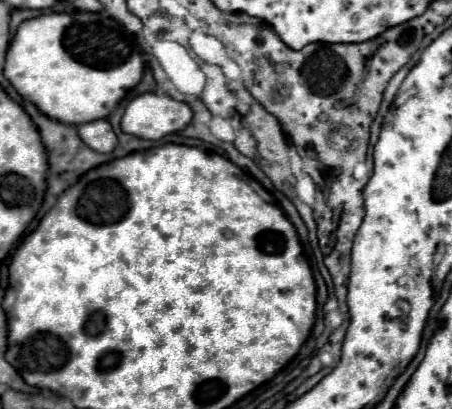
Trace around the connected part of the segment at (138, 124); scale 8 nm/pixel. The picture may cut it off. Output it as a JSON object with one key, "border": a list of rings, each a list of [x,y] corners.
{"border":[[[141,94],[125,108],[121,128],[127,134],[145,140],[159,140],[165,134],[183,130],[193,118],[185,102],[177,102],[167,94]]]}

